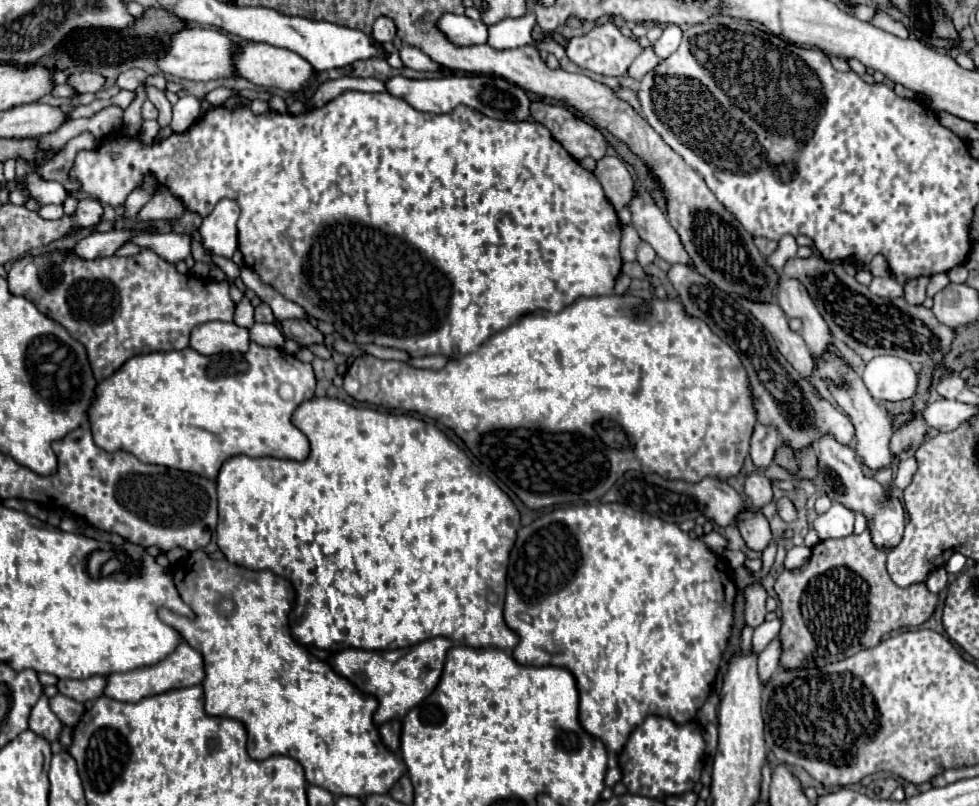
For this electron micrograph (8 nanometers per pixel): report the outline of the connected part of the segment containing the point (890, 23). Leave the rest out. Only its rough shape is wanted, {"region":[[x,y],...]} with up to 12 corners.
{"region":[[882,10],[872,24],[898,36],[908,38],[908,28]]}

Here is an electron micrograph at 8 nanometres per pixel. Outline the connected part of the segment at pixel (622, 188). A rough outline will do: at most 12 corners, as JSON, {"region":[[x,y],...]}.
{"region":[[616,156],[596,162],[594,176],[606,198],[622,210],[634,178]]}

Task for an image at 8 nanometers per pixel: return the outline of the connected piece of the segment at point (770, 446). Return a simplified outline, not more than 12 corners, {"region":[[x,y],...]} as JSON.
{"region":[[756,424],[752,434],[754,466],[772,464],[780,438],[776,430]]}

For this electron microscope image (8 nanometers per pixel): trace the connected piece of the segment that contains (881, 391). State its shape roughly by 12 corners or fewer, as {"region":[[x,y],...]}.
{"region":[[876,356],[862,376],[876,402],[916,396],[908,360]]}

